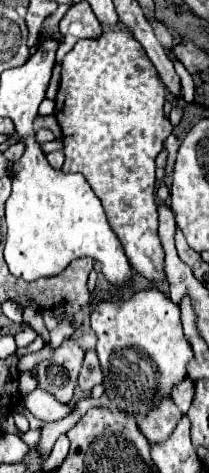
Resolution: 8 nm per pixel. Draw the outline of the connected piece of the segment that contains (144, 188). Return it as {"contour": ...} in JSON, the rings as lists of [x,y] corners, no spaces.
{"contour":[[[108,29],[98,39],[80,39],[62,61],[62,81],[56,95],[54,117],[62,127],[64,137],[64,173],[82,173],[104,205],[114,233],[118,235],[130,265],[154,283],[166,285],[164,249],[158,237],[158,211],[154,169],[156,155],[162,151],[162,141],[172,133],[172,123],[164,113],[166,87],[160,81],[152,61],[138,41],[124,29]]]}

